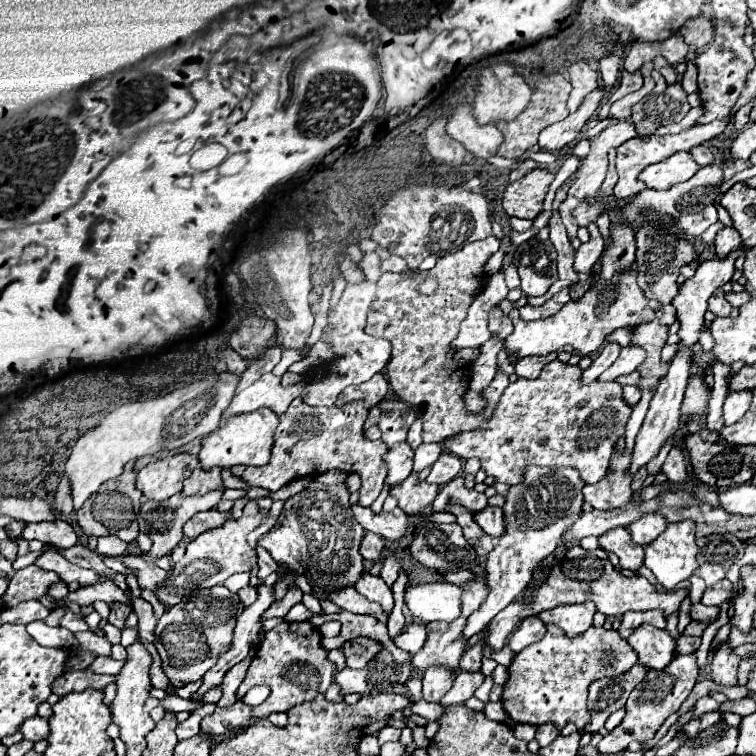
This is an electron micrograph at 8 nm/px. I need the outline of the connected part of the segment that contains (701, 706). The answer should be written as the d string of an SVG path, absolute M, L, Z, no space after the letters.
M704 696L704 698L700 698L700 700L696 702L692 718L698 718L698 716L702 716L702 714L706 714L706 712L714 712L714 710L718 710L718 706L720 706L720 704L718 704L712 696Z

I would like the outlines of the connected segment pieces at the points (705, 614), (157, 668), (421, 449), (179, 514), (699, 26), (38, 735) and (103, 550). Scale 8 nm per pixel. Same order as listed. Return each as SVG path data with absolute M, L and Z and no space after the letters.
M700 602L690 606L690 618L696 620L696 622L710 624L710 622L714 622L718 618L718 614L720 614L720 608L716 608L716 606L704 606Z
M142 639L141 641L152 656L152 666L150 666L150 682L152 682L152 686L166 690L170 686L170 682L168 682L168 678L162 672L161 658L154 644Z
M420 444L414 452L414 470L422 472L426 466L434 464L442 452L442 444Z
M224 488L210 490L210 492L204 494L204 496L182 496L182 494L176 494L176 496L168 498L168 500L162 500L162 502L152 502L152 500L148 500L146 504L142 504L142 510L140 510L140 530L146 532L146 534L150 536L150 540L152 540L152 550L150 550L148 554L142 554L142 558L148 560L148 562L154 562L156 558L170 554L170 552L180 544L180 540L184 538L184 534L182 534L184 524L186 524L196 512L214 508L214 506L218 504L222 492L224 492Z
M698 16L686 20L686 24L680 28L680 34L684 36L686 44L696 46L702 50L712 40L712 22L708 16Z
M34 716L32 720L26 720L26 722L20 726L20 732L22 732L24 738L30 740L30 742L44 740L44 738L48 738L48 734L50 734L48 720L46 720L46 718L40 718L40 716Z
M114 534L106 536L106 538L98 538L98 546L96 546L96 552L100 556L116 556L120 558L122 554L127 551L127 543L119 539Z

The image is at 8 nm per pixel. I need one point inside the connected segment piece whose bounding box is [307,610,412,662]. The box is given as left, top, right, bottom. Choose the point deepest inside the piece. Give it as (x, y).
(353, 625)

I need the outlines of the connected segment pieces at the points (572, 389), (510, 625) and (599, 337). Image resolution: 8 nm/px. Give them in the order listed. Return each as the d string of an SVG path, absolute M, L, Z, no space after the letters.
M552 360L550 364L542 368L542 374L536 380L518 378L504 390L504 394L500 396L500 402L494 408L492 418L484 422L484 426L444 440L444 448L462 460L468 460L472 456L480 458L482 468L486 470L486 476L492 476L498 482L506 482L506 484L518 484L524 476L524 468L530 464L572 466L580 470L580 476L586 484L598 482L600 478L604 478L608 470L610 454L614 450L616 440L626 430L626 422L632 414L632 408L622 400L620 384L594 380L592 384L582 386L580 372L582 370L578 366L568 366L568 364L562 364L560 360Z
M572 546L566 550L566 554L550 568L546 580L534 590L532 600L516 600L512 604L508 604L502 612L496 614L496 618L488 624L488 642L486 648L494 648L500 650L506 642L508 642L508 634L512 634L518 624L528 618L528 616L536 616L542 610L550 610L558 604L582 604L582 602L594 602L598 612L606 614L606 616L616 616L620 618L624 612L628 610L662 610L666 616L676 612L682 604L682 600L686 598L686 590L676 590L676 592L664 592L660 588L656 588L654 584L650 584L644 576L624 576L622 572L618 572L610 560L608 554L602 548L594 548L594 550L584 550L580 546Z
M628 268L628 272L618 272L612 276L612 280L598 280L594 282L594 288L590 288L580 300L572 300L566 304L560 312L546 320L536 320L536 322L524 322L518 318L518 310L514 308L508 314L514 322L514 332L506 338L504 348L506 352L518 352L518 358L526 356L546 356L550 352L556 352L564 346L572 346L578 354L590 356L596 354L604 342L604 338L618 330L618 328L632 328L642 322L650 320L660 320L662 324L670 326L676 320L676 312L672 304L660 304L658 300L650 300L644 296L640 286L636 284L636 270Z

